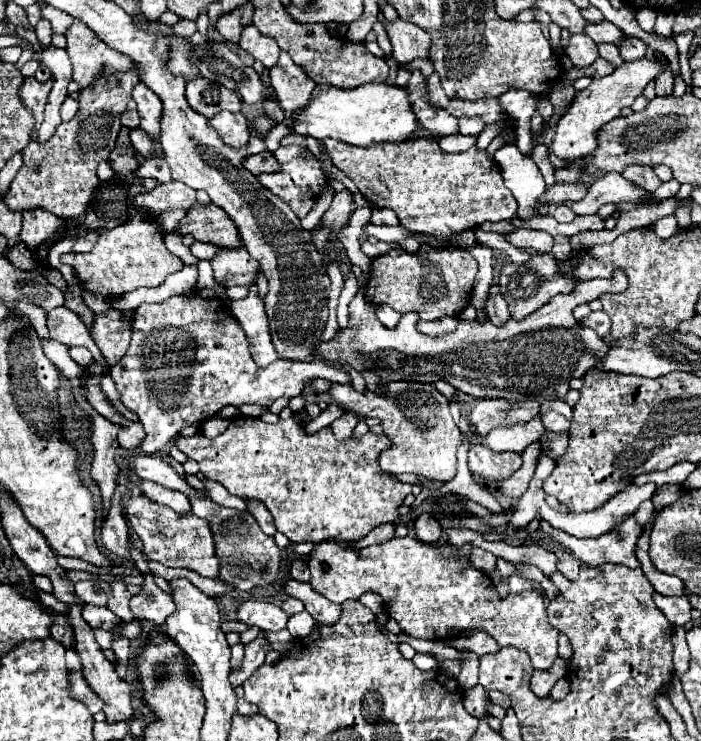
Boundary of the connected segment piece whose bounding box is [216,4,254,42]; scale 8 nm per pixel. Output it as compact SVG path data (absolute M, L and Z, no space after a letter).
M244 4L242 8L236 8L234 12L228 12L226 16L222 16L222 20L218 20L216 24L216 30L228 42L238 42L242 28L252 24L252 16L254 16L254 4Z

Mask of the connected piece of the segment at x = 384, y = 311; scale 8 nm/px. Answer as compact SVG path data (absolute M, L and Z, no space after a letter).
M388 305L377 306L375 314L378 320L388 328L394 328L402 316Z

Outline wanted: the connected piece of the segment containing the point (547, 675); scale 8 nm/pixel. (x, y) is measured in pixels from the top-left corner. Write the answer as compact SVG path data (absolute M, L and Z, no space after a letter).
M556 658L548 670L534 670L532 680L530 680L530 688L538 696L548 696L550 690L554 688L554 684L560 678L564 678L564 674L566 674L566 660Z

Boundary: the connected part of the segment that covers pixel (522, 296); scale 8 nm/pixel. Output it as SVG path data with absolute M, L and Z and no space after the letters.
M534 254L534 258L528 264L506 264L500 274L500 294L510 306L510 316L514 320L522 320L534 310L538 310L542 304L550 302L560 292L570 292L576 286L574 278L558 274L558 260L554 254Z

